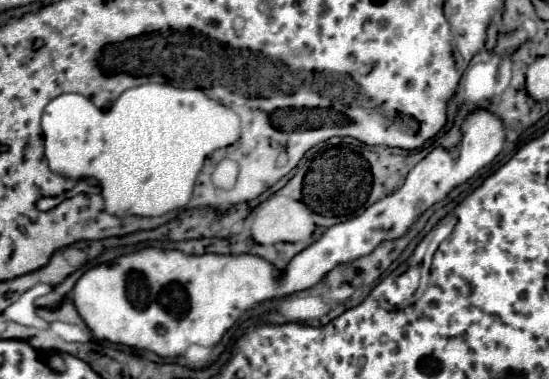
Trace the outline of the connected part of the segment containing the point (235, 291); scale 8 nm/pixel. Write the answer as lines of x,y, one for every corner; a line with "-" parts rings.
481,109
473,111
463,123
463,139
457,149
433,149
407,175
403,187
365,209
359,217
329,227
317,243
291,259
279,279
275,277
275,267
257,255
185,255
181,251
147,247
123,255
115,263
91,267
75,283
71,301
91,333
101,341
147,349
159,357
179,357
191,343
215,347
225,331
255,305
311,289
335,265
361,259
381,241
407,235
411,225
431,205
443,201
453,187
469,181
479,169
489,165
499,155
503,143
505,129
501,119

